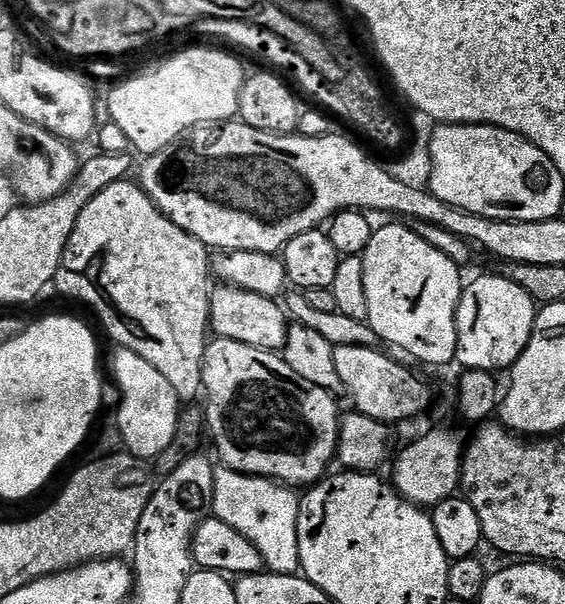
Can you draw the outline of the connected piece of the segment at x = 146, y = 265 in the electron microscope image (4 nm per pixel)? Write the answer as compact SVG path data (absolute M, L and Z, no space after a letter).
M137 181L113 182L80 212L76 228L64 248L54 282L62 294L94 309L110 338L123 350L144 356L176 392L183 403L190 404L203 393L202 365L210 330L210 292L212 289L212 254L196 236L184 232L146 195Z

